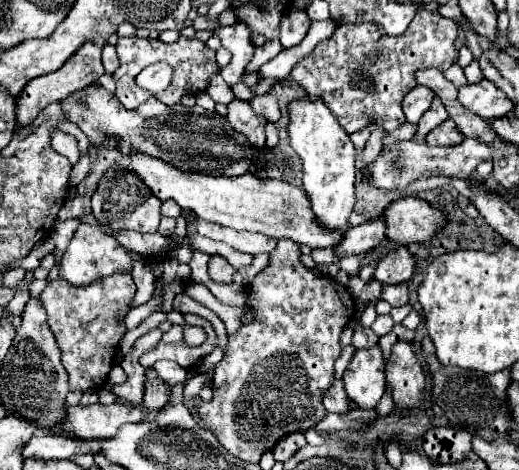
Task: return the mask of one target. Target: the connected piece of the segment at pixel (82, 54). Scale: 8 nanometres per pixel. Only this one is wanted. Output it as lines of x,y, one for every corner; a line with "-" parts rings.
86,41
72,57
70,61
66,61
66,65
62,65
62,69
58,71
52,71
48,75
42,75
42,77
36,77
34,81
30,81
22,93
18,95
16,99
16,127
28,127
34,123
34,119
38,117
38,113
48,107
50,103
66,97
68,93
72,93
74,89
82,89
90,83
96,83
100,79
100,75
104,73
104,67
102,67
102,59
100,59
100,53
102,49
96,47
92,41

